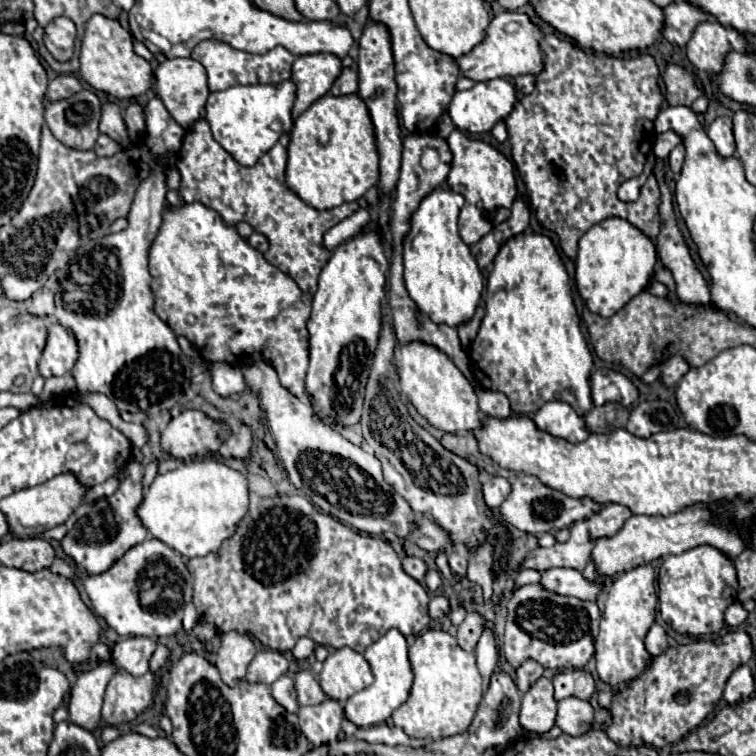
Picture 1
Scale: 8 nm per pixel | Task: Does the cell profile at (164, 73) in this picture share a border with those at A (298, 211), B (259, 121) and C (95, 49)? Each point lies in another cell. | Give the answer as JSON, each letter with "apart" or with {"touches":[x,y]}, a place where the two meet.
{"A":{"touches":[195,121]},"B":{"touches":[204,106]},"C":{"touches":[151,76]}}

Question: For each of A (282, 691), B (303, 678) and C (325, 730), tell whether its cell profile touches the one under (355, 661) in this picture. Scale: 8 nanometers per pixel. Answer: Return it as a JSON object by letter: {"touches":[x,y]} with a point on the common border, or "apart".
{"A":"apart","B":{"touches":[321,687]},"C":{"touches":[335,700]}}

